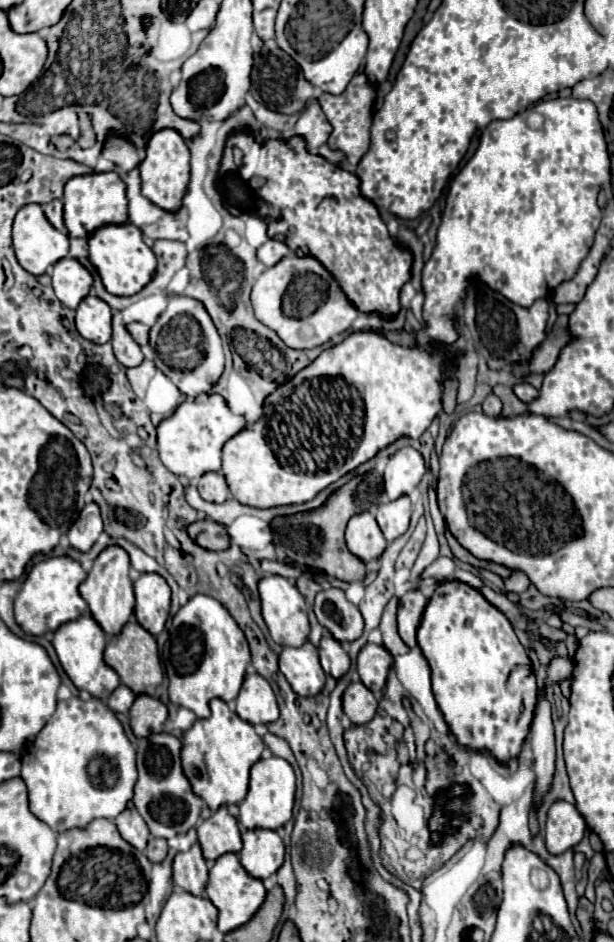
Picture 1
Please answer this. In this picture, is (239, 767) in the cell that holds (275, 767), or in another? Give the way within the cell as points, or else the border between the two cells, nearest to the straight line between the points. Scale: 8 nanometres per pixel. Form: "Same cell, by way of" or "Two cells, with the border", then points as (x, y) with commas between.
Two cells, with the border (239, 805), (245, 799), (245, 796), (247, 796), (251, 768), (262, 757)

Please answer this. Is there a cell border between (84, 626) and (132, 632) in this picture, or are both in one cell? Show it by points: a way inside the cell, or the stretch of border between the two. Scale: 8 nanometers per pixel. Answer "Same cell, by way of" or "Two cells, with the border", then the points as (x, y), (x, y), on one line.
Two cells, with the border (108, 637), (104, 659), (117, 672), (122, 683)

